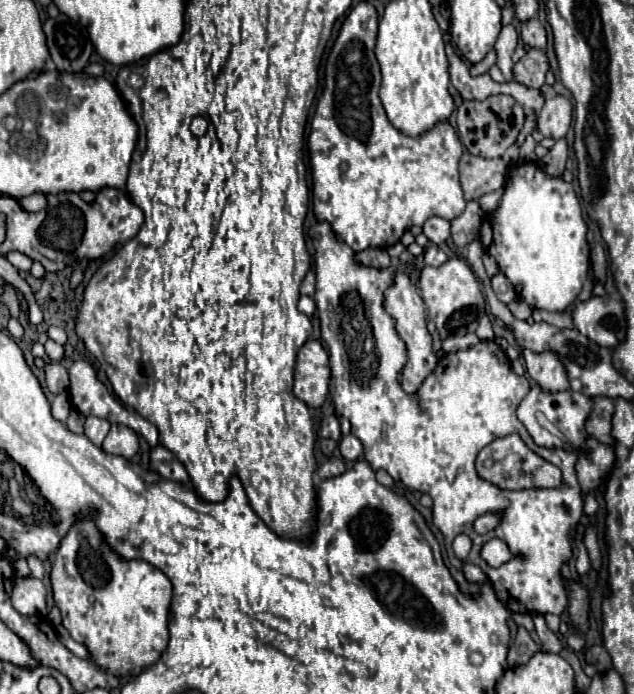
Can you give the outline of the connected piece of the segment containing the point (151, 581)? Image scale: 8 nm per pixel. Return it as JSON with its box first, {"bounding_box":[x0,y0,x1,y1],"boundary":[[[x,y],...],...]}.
{"bounding_box":[51,520,171,678],"boundary":[[[81,520],[71,526],[67,536],[61,540],[59,550],[51,556],[51,584],[53,584],[53,598],[57,608],[61,610],[63,626],[69,630],[71,638],[83,644],[91,660],[119,676],[129,678],[137,676],[145,666],[159,660],[161,652],[167,648],[169,642],[169,604],[171,604],[171,582],[169,578],[157,570],[155,566],[143,560],[123,560],[119,558],[103,540],[99,530],[93,522]]]}

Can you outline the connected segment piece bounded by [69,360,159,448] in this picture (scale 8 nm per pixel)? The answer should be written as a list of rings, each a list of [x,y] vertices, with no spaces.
[[[77,360],[77,362],[69,368],[69,376],[71,376],[69,396],[71,396],[71,402],[73,402],[73,406],[75,406],[77,412],[81,412],[81,414],[85,414],[85,416],[105,418],[105,420],[109,420],[111,424],[125,424],[125,426],[133,428],[137,434],[145,436],[145,440],[149,440],[151,448],[159,446],[159,432],[157,432],[157,428],[155,428],[149,420],[145,420],[143,416],[139,416],[137,412],[131,414],[117,398],[113,398],[113,396],[109,394],[109,390],[103,386],[103,382],[97,380],[97,374],[95,374],[95,370],[93,370],[93,366],[91,366],[89,362]]]

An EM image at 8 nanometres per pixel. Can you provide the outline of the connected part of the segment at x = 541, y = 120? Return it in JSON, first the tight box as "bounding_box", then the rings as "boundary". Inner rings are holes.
{"bounding_box":[537,94,573,138],"boundary":[[[555,94],[553,98],[545,100],[543,110],[539,112],[537,124],[539,124],[539,132],[545,138],[563,138],[571,126],[573,120],[573,104],[567,96],[559,96]]]}

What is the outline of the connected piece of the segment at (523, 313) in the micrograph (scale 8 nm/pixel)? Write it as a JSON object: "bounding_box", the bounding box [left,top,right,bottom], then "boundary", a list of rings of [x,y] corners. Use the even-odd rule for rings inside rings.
{"bounding_box":[509,302,533,320],"boundary":[[[511,302],[511,304],[509,304],[509,310],[511,310],[513,316],[519,318],[519,320],[527,320],[527,318],[531,316],[531,312],[533,312],[525,302]]]}

